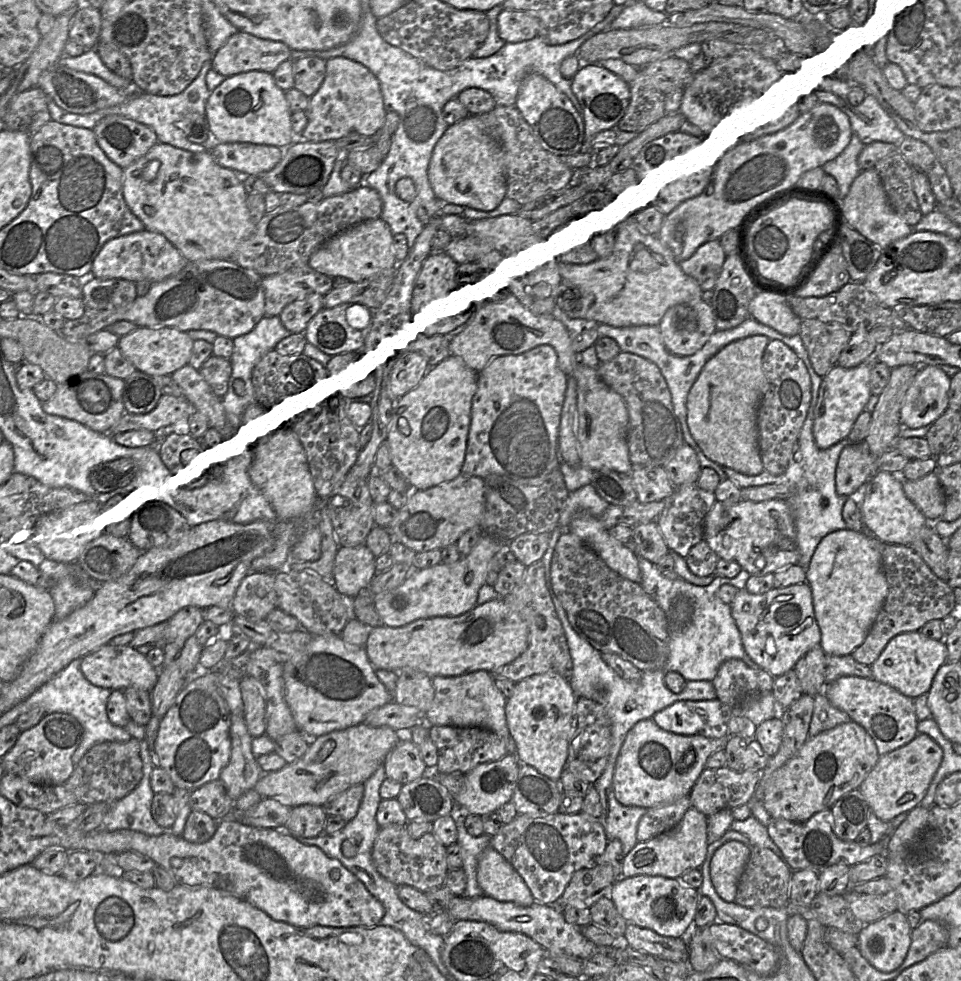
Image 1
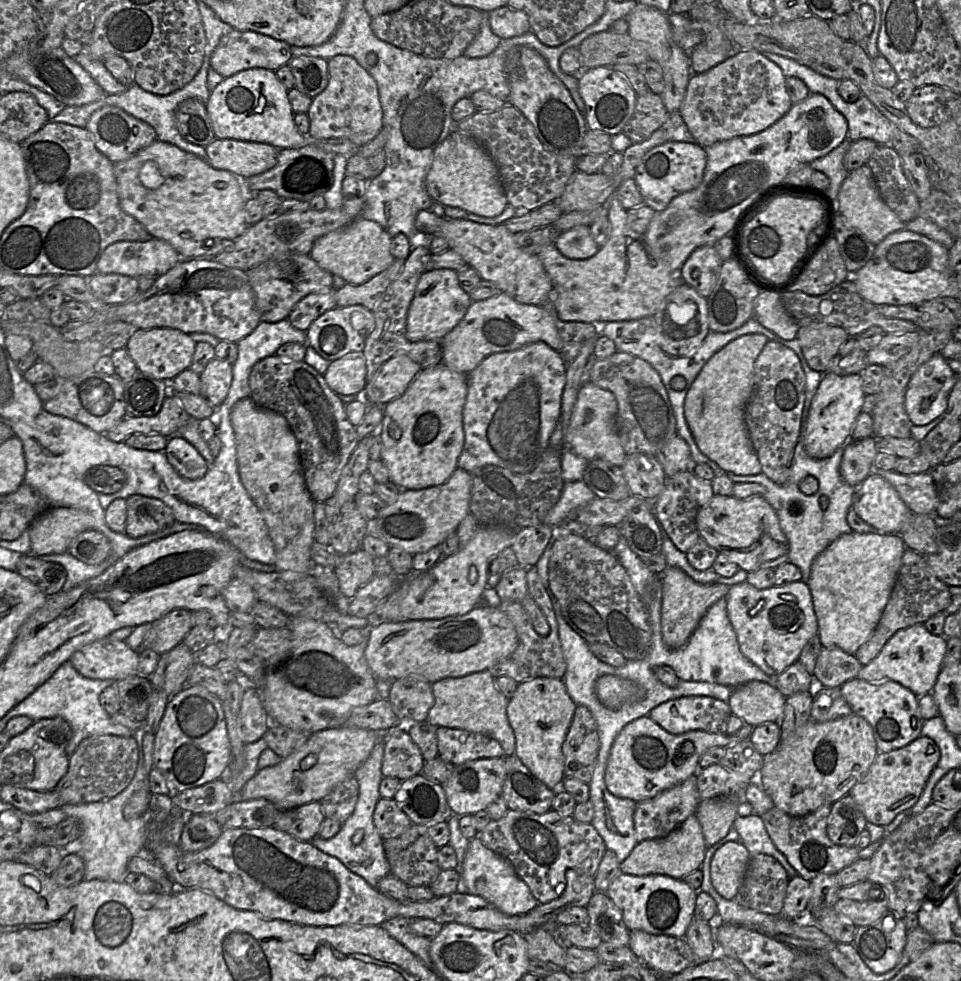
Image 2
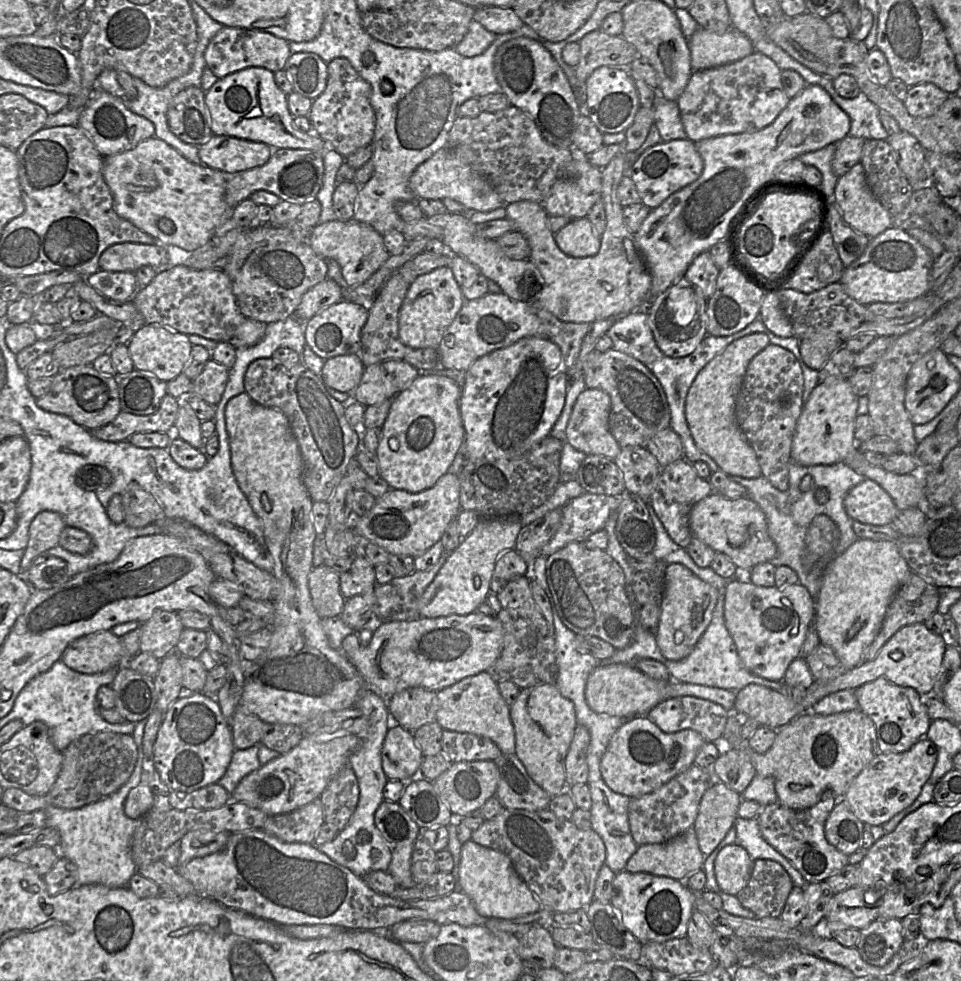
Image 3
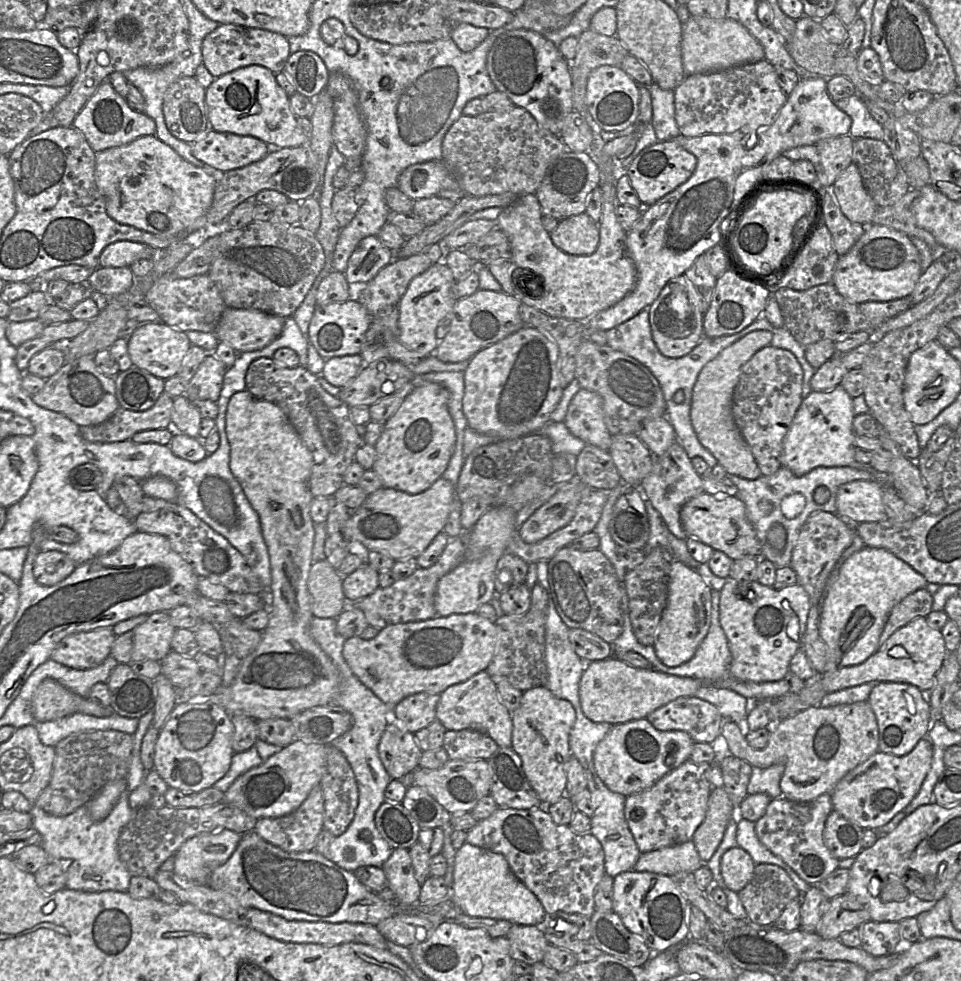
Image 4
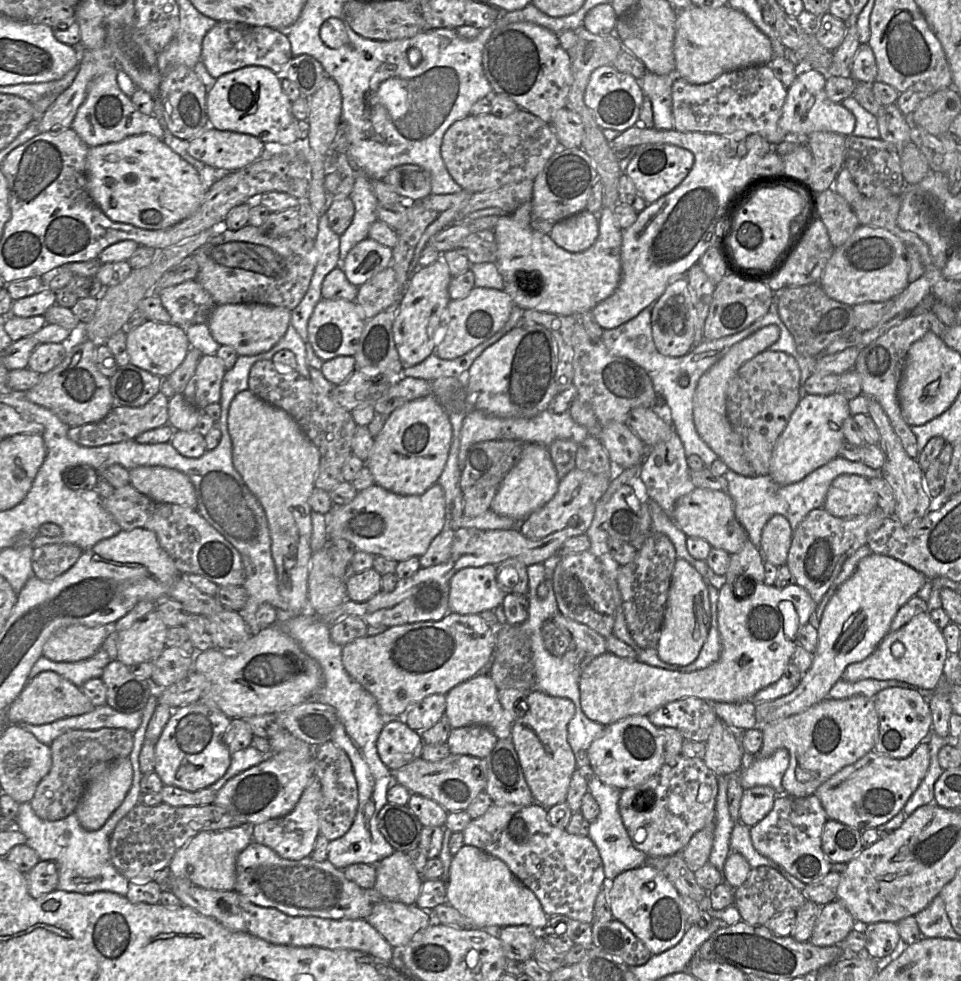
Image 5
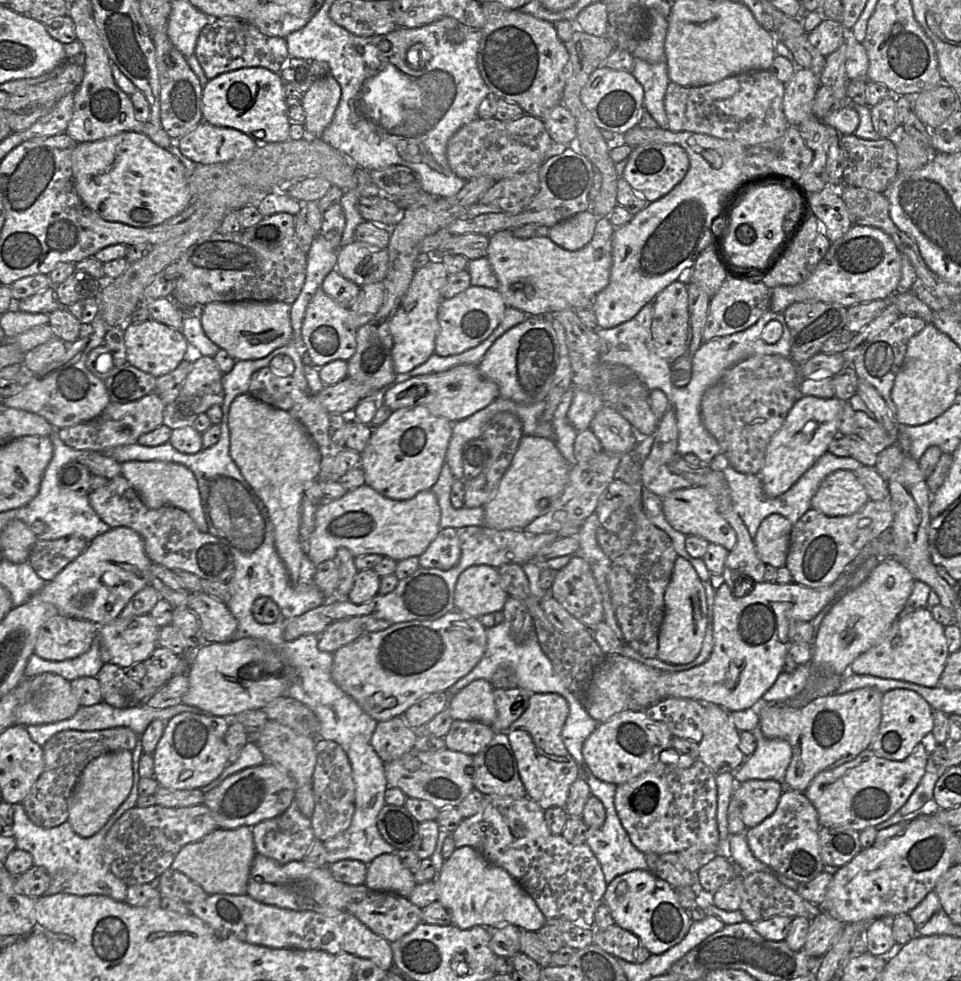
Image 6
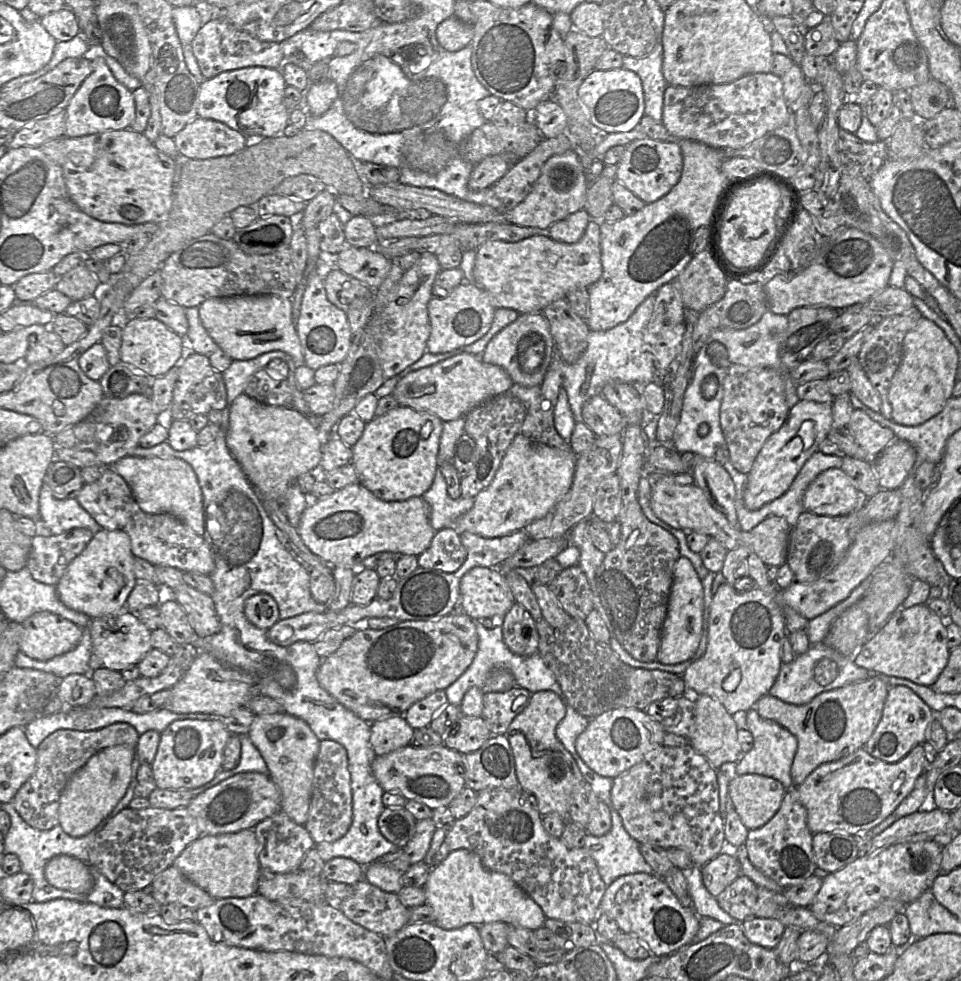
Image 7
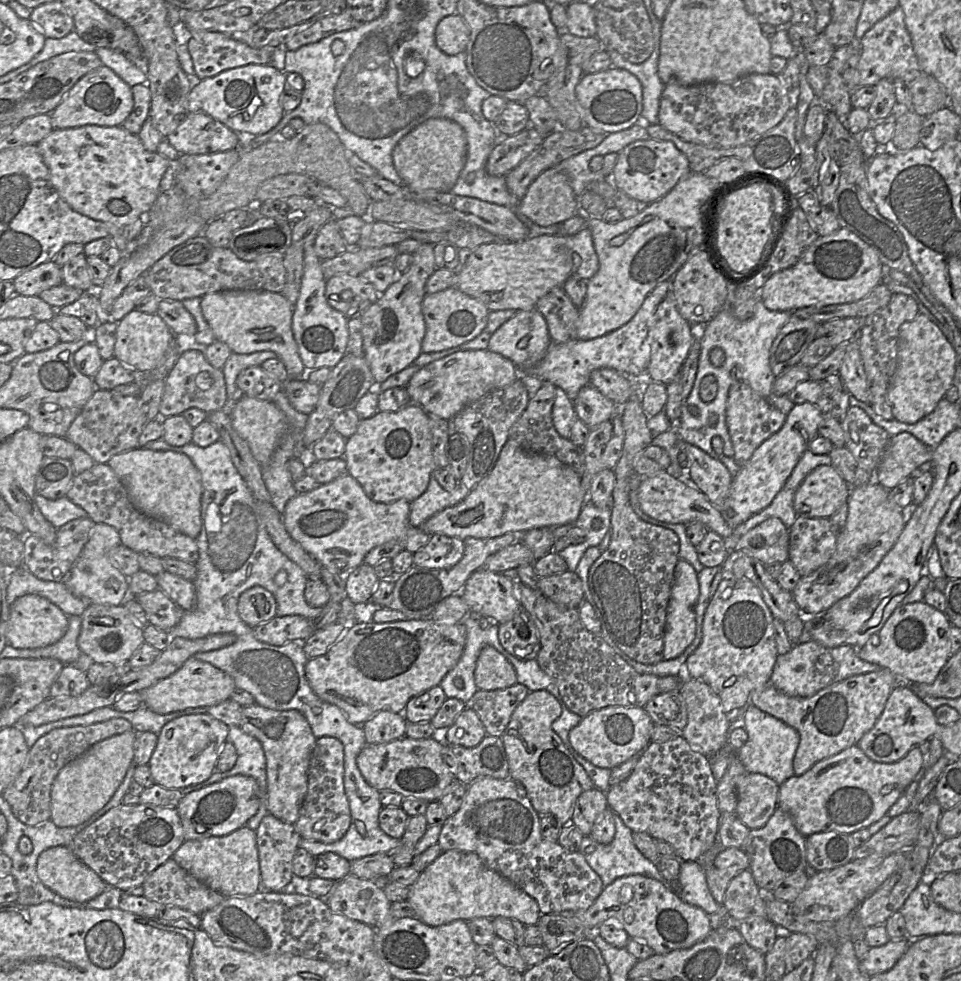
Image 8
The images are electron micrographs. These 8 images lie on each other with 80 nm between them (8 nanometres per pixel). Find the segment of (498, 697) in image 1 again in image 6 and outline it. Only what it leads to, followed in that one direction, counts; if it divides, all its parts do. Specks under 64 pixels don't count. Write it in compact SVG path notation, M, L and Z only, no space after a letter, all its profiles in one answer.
M483 679L472 681L450 697L448 708L452 718L491 725L496 718L493 692L494 687L489 681Z

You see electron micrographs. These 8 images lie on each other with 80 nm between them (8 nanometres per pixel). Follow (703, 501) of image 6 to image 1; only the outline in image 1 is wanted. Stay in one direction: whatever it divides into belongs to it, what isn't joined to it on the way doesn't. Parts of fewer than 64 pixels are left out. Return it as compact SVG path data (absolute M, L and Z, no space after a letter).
M786 500L716 501L704 519L703 539L720 559L737 562L750 575L773 574L799 559L796 528Z

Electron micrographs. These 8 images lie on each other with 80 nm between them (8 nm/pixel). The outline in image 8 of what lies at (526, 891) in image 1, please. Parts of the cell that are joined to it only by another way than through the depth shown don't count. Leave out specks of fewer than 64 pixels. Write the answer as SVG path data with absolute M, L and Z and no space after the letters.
M450 850L432 862L410 887L408 900L415 908L417 918L430 926L440 926L455 920L470 921L475 918L507 917L516 919L525 926L537 925L542 913L537 901L500 873L486 867L480 857L472 852Z

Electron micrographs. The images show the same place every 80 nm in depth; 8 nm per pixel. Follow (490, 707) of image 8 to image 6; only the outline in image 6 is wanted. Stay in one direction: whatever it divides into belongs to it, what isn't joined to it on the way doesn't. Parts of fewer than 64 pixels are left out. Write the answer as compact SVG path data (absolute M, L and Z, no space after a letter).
M521 688L495 689L496 718L490 725L495 733L506 732L529 706L530 693Z

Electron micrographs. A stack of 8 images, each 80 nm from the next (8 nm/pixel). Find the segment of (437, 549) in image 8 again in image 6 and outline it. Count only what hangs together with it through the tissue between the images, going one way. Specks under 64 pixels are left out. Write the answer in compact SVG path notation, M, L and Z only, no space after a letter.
M449 527L441 529L427 550L420 555L419 565L422 568L449 570L458 564L460 558L461 544L457 529Z

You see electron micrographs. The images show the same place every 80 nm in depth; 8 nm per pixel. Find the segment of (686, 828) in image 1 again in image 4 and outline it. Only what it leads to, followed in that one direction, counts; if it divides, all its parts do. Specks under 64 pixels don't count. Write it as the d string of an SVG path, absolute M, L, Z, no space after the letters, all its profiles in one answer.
M690 840L641 853L632 870L673 877L680 872L693 873L702 865L705 864Z

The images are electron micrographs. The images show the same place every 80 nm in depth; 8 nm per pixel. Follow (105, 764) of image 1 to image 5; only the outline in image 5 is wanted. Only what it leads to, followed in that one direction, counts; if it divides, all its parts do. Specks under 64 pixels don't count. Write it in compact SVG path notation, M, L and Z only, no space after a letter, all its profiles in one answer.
M123 728L72 730L63 733L49 745L52 766L39 782L29 804L42 820L56 821L73 813L90 781L90 770L98 763L109 763L127 758L133 748L133 733Z

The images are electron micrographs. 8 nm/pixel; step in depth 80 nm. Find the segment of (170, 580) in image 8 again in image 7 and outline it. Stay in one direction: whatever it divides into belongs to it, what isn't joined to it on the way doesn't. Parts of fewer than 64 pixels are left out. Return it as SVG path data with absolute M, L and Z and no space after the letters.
M185 582L172 591L172 597L182 606L198 638L220 631L221 623L212 597Z

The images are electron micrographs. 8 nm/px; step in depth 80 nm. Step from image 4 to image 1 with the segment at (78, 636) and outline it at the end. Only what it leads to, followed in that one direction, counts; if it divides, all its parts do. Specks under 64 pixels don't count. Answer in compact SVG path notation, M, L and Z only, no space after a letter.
M106 643L95 648L81 658L80 669L85 678L93 685L110 690L124 690L136 687L152 691L158 679L159 669L154 668L144 654L130 645L113 645Z

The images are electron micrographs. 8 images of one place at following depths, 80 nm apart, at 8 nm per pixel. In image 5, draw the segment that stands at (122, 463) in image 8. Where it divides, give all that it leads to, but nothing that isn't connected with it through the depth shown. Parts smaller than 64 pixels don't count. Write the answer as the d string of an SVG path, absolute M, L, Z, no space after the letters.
M139 466L129 470L130 484L156 502L185 505L196 509L197 499L189 477L162 466Z

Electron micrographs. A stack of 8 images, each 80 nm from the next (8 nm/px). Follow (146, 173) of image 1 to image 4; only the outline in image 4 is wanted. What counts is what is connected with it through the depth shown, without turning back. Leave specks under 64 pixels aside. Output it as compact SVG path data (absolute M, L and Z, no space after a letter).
M156 135L141 136L128 144L96 152L95 157L95 180L106 200L106 212L116 222L175 240L206 226L205 214L213 201L217 177L182 158Z

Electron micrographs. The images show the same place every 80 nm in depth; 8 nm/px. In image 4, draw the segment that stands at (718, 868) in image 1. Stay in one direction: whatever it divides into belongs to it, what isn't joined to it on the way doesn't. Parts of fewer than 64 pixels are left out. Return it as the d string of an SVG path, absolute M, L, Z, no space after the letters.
M739 846L728 849L721 857L720 872L726 887L736 893L752 879L755 862Z

